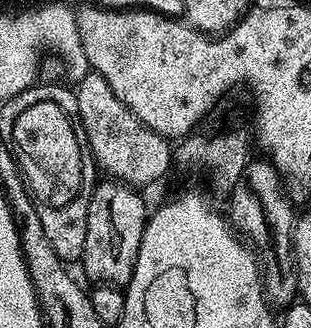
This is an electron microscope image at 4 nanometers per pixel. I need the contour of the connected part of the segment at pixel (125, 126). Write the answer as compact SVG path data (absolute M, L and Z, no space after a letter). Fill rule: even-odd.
M88 72L77 79L73 87L76 104L80 104L80 130L84 140L92 148L92 156L98 162L98 170L111 179L127 186L150 186L161 174L170 170L171 139L160 136L142 123L122 103L120 96L108 88L104 76Z

